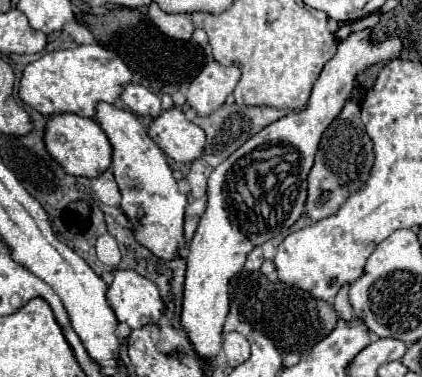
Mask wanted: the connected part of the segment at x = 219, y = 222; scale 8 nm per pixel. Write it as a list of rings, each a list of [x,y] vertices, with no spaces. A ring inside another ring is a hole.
[[[370,31],[352,33],[348,39],[338,43],[336,55],[322,69],[322,73],[320,73],[320,77],[314,83],[314,89],[310,93],[308,105],[300,111],[292,111],[290,115],[284,115],[282,119],[278,119],[278,121],[270,123],[268,127],[264,127],[262,131],[258,131],[240,149],[236,149],[224,163],[220,163],[214,169],[214,173],[210,175],[210,179],[208,179],[208,205],[206,205],[206,211],[200,217],[198,229],[196,229],[196,233],[194,233],[190,245],[188,245],[190,253],[186,257],[188,269],[186,269],[184,303],[182,303],[182,327],[188,331],[188,337],[194,345],[194,349],[198,349],[198,353],[204,359],[214,359],[220,351],[222,325],[224,325],[224,319],[228,315],[228,303],[230,303],[228,301],[228,281],[230,281],[230,277],[234,277],[238,271],[242,271],[244,261],[254,247],[262,245],[264,241],[268,241],[276,235],[284,235],[298,221],[298,217],[304,213],[306,177],[312,169],[320,137],[326,131],[326,127],[336,119],[336,115],[342,111],[342,105],[350,97],[354,77],[368,65],[398,57],[400,49],[402,49],[400,39],[388,39],[384,43],[374,45],[370,41]],[[228,183],[236,191],[240,191],[242,197],[228,197],[226,195],[226,185]]]

